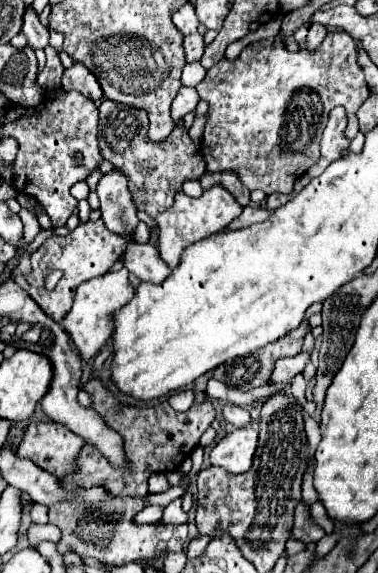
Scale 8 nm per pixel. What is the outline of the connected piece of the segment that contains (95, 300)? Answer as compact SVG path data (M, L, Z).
M126 269L106 273L98 279L90 279L90 281L82 283L76 289L72 309L62 319L62 327L68 333L70 341L74 343L74 347L76 347L82 361L92 359L100 351L100 347L112 337L112 319L110 319L110 315L114 311L118 311L120 307L124 307L132 299L132 295L134 295L134 291L132 291L132 285L128 281L128 271Z

